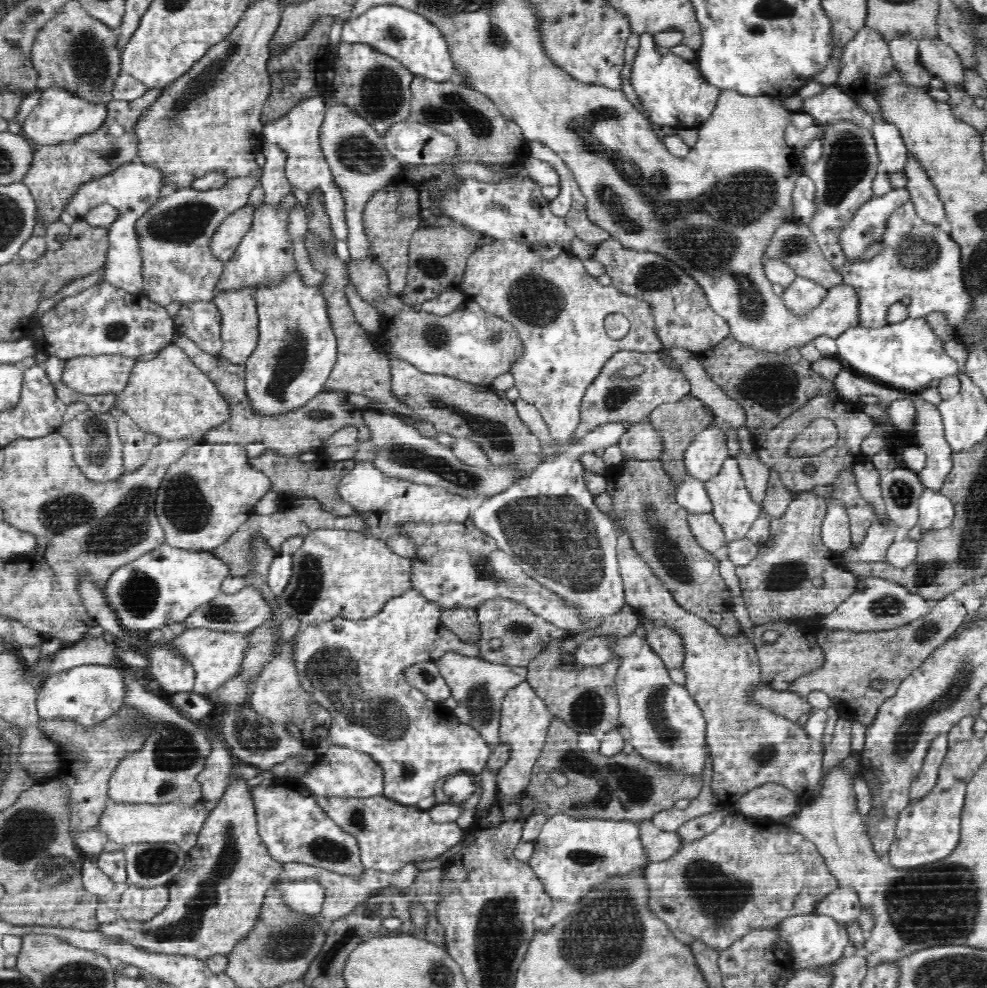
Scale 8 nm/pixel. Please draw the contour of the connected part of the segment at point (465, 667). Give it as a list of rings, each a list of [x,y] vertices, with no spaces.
[[[452,651],[442,655],[438,660],[434,660],[434,663],[448,686],[451,686],[451,696],[457,700],[457,707],[453,713],[460,719],[460,722],[478,731],[491,749],[500,745],[501,704],[508,690],[527,681],[527,666],[494,664],[483,658],[464,656]]]

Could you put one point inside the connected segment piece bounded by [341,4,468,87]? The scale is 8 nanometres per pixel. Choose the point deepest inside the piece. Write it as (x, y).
(395, 31)

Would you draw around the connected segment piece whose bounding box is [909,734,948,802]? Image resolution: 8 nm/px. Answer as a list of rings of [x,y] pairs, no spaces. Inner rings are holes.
[[[938,735],[924,757],[918,776],[912,781],[909,792],[910,802],[919,801],[934,788],[947,750],[948,735]]]

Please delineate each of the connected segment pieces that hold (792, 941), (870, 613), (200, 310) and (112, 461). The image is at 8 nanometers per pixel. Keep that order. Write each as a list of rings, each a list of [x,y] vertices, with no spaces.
[[[817,912],[792,916],[776,927],[780,939],[790,945],[789,956],[793,969],[824,965],[829,964],[830,961],[840,960],[844,948],[847,948],[848,945],[848,931],[846,931],[846,926],[843,926],[843,922]]]
[[[862,577],[858,579],[858,588],[836,610],[823,616],[820,624],[827,630],[872,632],[892,630],[900,625],[910,624],[912,620],[924,616],[934,603],[924,597],[910,592],[899,582],[879,577]]]
[[[194,301],[181,305],[174,317],[175,332],[183,333],[204,352],[219,354],[221,339],[221,314],[213,301]]]
[[[89,409],[69,420],[57,431],[72,448],[73,460],[90,481],[116,481],[124,474],[123,443],[120,439],[116,418],[109,413],[95,414]]]

